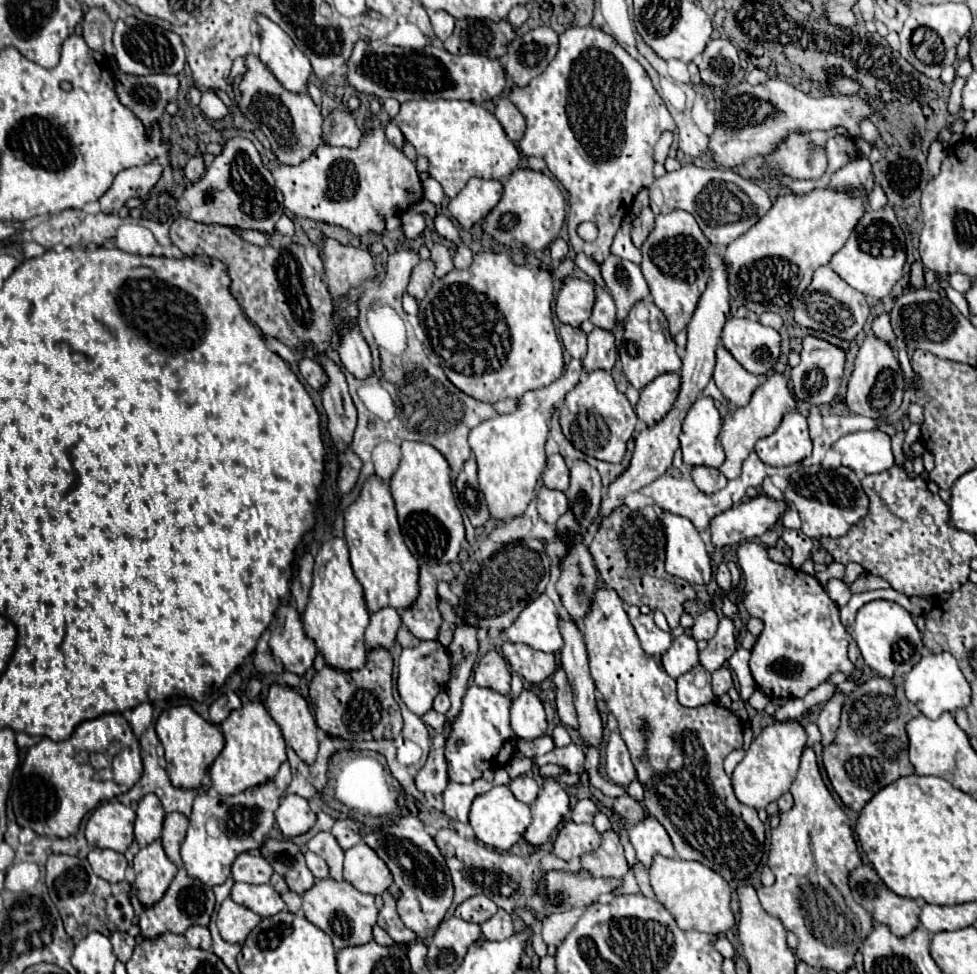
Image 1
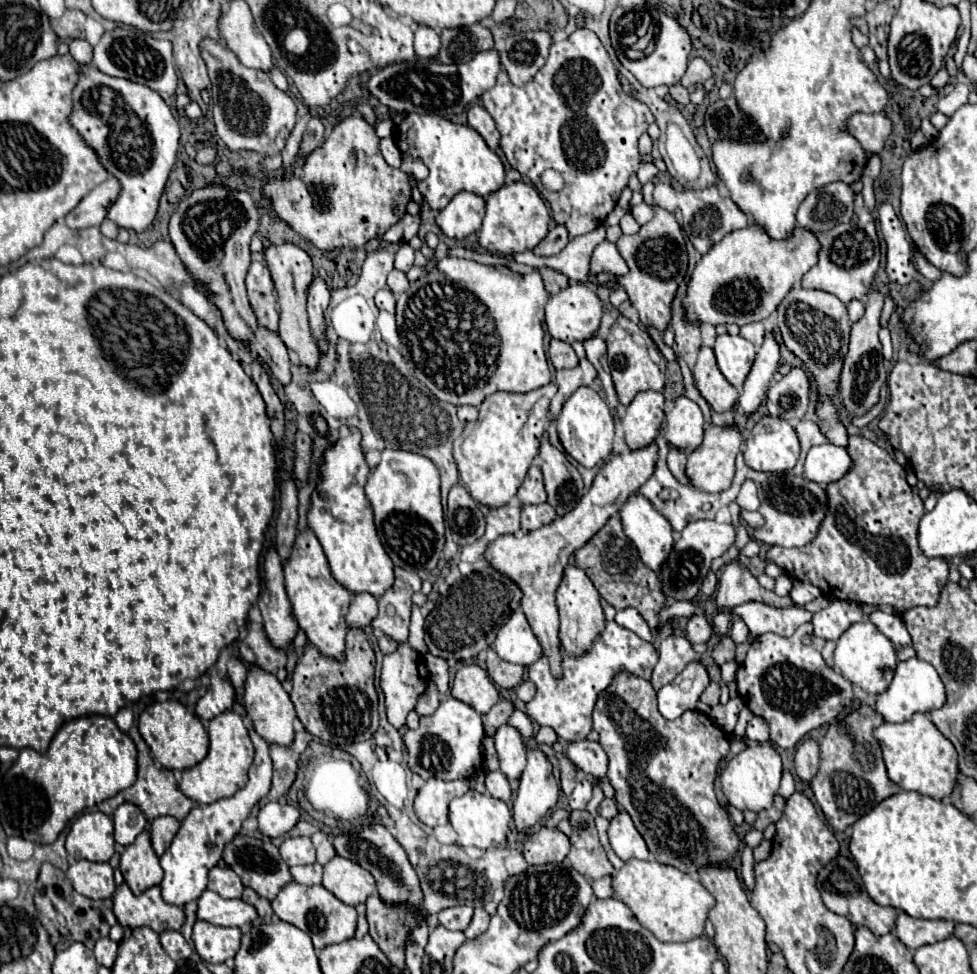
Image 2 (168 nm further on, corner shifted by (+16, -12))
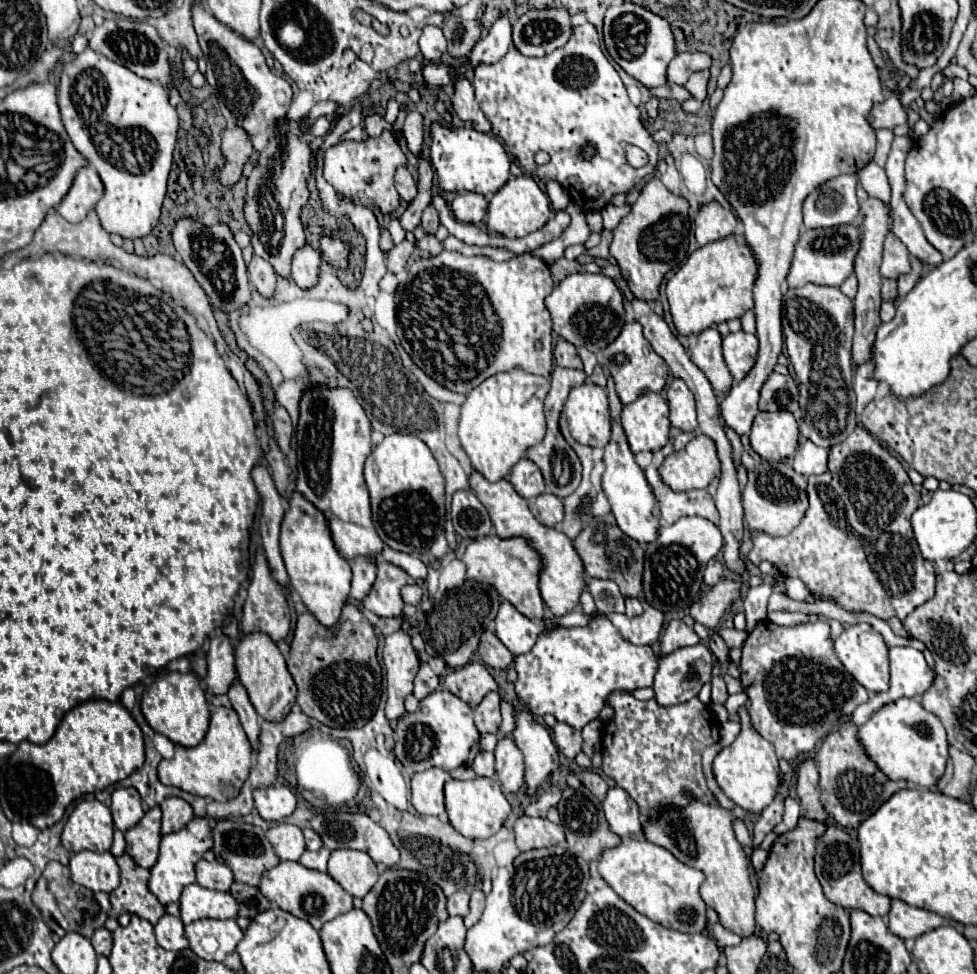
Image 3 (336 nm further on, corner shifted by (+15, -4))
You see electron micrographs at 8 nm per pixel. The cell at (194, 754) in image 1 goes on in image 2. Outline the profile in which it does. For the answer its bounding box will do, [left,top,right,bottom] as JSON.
[138,700,208,770]

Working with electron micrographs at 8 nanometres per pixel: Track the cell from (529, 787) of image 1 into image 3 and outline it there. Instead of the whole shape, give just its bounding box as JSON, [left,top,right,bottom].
[471,752,495,778]

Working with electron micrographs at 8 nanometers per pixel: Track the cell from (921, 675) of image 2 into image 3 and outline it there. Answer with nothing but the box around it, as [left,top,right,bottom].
[853,648,935,726]

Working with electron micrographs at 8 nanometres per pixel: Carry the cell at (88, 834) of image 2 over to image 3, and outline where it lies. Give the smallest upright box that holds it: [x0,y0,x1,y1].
[61,800,113,852]

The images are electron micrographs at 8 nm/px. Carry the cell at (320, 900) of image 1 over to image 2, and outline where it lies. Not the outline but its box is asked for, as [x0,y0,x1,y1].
[272,880,356,950]

